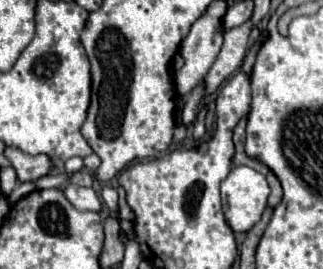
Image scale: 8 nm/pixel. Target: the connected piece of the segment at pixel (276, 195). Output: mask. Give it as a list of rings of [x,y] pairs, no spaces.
[[[268,172],[266,178],[268,178],[268,184],[270,184],[270,188],[272,188],[270,198],[268,198],[268,206],[270,206],[270,208],[276,208],[276,206],[280,204],[280,200],[282,200],[282,186],[280,186],[278,178],[276,178],[272,172]]]

